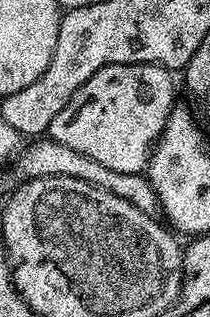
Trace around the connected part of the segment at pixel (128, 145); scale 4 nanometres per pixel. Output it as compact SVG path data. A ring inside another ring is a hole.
M152 62L100 68L100 72L93 74L72 100L60 108L48 137L80 152L80 156L92 156L92 160L112 168L112 172L143 173L150 161L150 151L176 105L174 78L166 67Z

